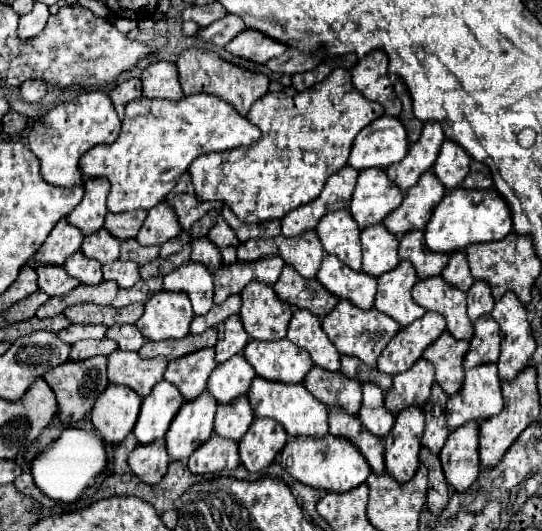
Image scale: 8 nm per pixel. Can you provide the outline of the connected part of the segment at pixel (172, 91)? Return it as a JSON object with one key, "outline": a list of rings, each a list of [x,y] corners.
{"outline":[[[154,62],[142,72],[142,92],[146,98],[178,102],[184,98],[178,82],[178,70],[172,62]]]}

